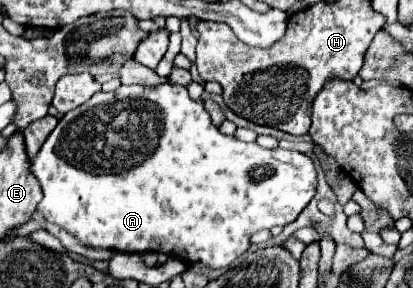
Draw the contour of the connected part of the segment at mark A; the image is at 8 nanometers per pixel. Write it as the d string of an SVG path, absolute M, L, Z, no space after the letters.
M162 83L156 87L150 85L120 85L116 91L98 91L90 101L82 103L78 109L66 113L56 129L50 133L50 137L44 141L38 157L32 159L32 173L38 177L42 185L43 198L37 206L37 211L50 223L60 225L70 235L74 235L82 245L94 247L94 249L110 249L110 251L122 251L122 253L166 253L172 257L182 259L184 263L202 263L212 269L228 267L234 263L252 243L252 233L260 229L272 229L276 225L284 227L292 223L300 211L310 203L310 199L316 193L316 171L310 157L298 153L298 151L286 151L286 149L264 149L258 143L244 143L236 139L234 135L224 135L220 129L212 123L210 113L204 109L202 101L194 101L186 87L176 83Z

